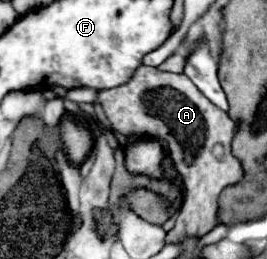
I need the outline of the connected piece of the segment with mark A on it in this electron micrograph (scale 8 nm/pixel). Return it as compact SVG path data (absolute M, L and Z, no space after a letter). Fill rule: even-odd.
M139 65L127 83L103 89L97 101L103 105L113 131L163 141L169 151L169 167L183 177L187 193L183 193L183 207L177 213L175 229L167 233L167 243L209 233L219 223L219 193L245 177L241 161L231 153L231 141L239 123L213 105L185 73L167 73L149 65ZM215 145L225 147L223 161L213 155Z

